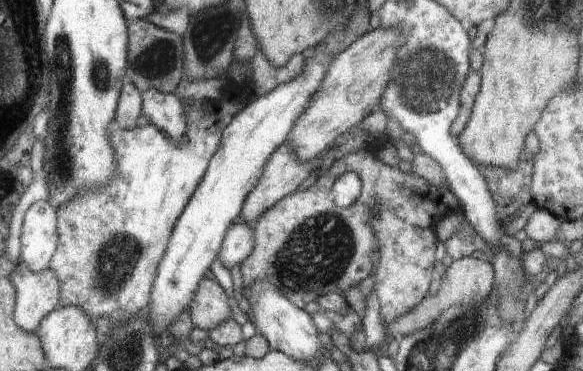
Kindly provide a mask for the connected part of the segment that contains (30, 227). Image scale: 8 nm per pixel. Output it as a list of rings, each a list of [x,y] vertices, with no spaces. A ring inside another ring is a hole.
[[[36,201],[24,215],[20,235],[19,259],[32,273],[50,268],[59,246],[56,231],[56,211],[50,201]]]

